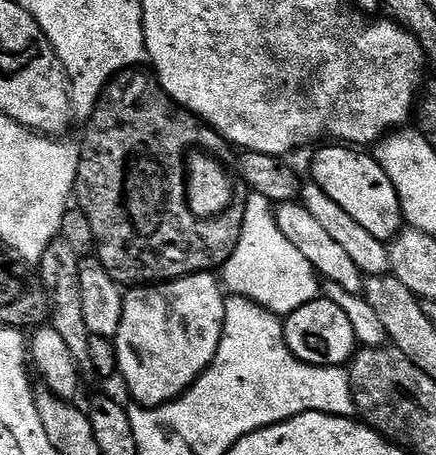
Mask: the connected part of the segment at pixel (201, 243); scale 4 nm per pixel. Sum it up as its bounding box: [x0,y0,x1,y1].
[75,69,243,285]

